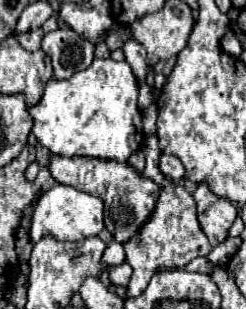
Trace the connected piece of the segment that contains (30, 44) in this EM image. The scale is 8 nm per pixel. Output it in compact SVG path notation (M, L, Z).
M36 28L36 30L30 30L30 32L20 32L20 34L16 34L16 40L20 42L20 46L22 46L24 50L34 52L34 50L40 48L42 36L44 36L42 28Z

